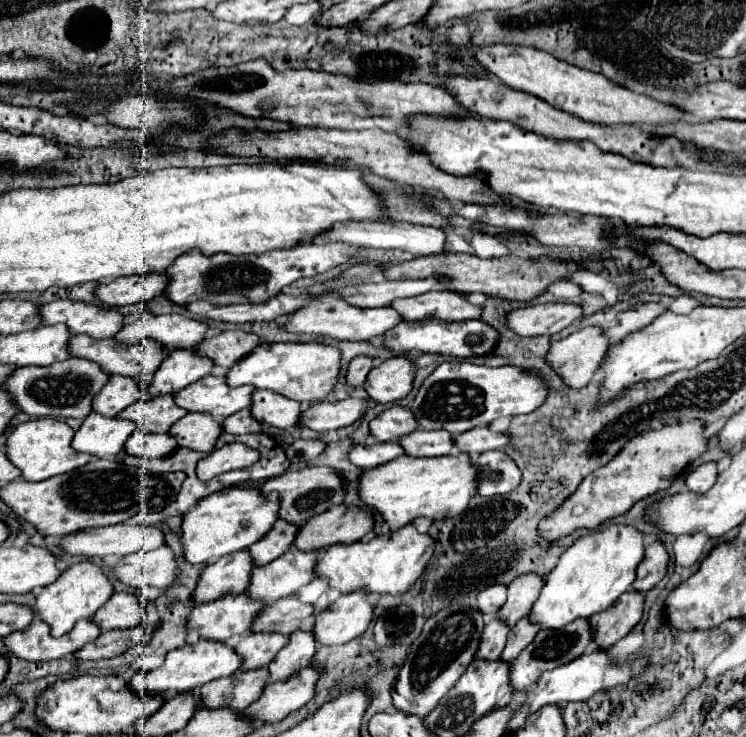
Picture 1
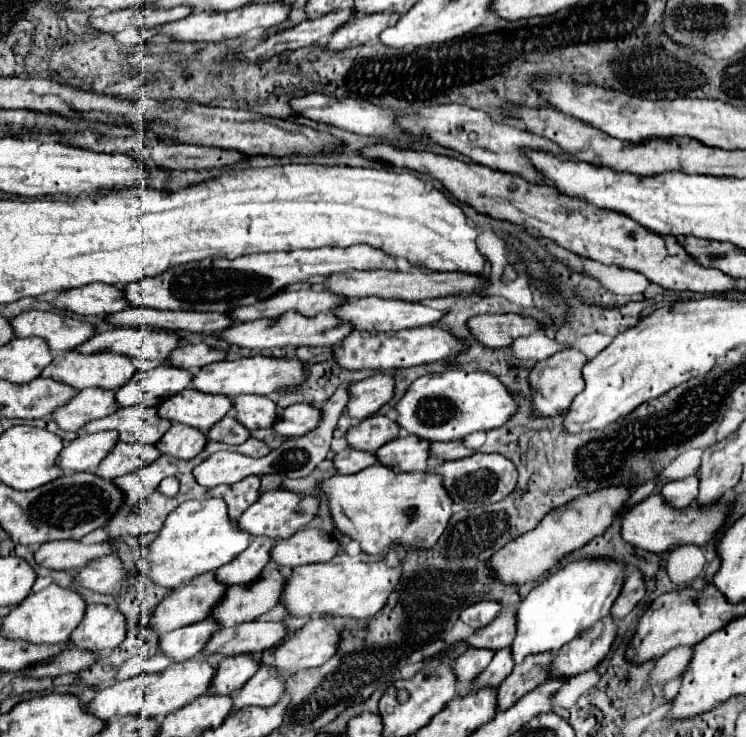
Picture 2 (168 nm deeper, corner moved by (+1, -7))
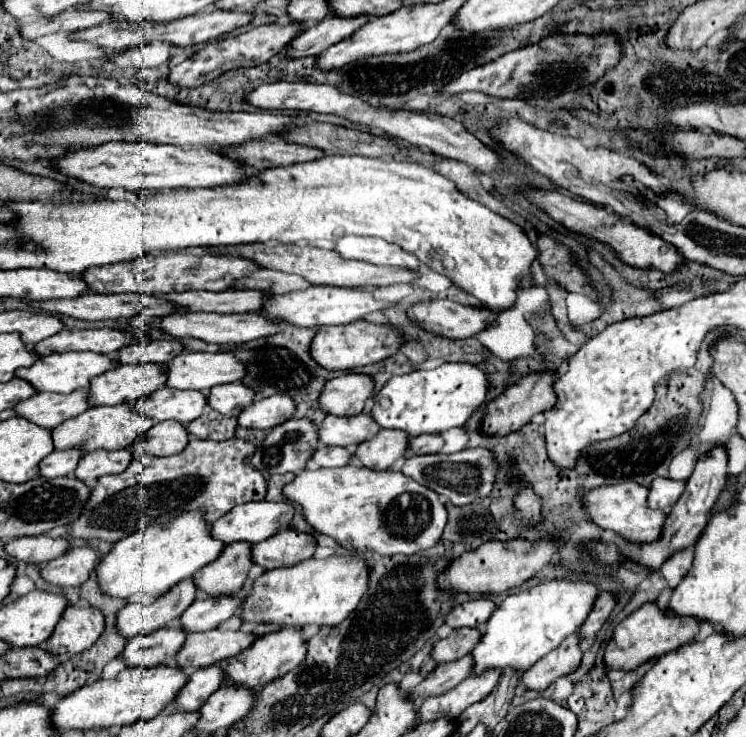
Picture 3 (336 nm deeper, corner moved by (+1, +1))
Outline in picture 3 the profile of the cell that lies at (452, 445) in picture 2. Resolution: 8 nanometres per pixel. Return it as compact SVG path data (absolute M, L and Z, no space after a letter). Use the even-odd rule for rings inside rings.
M419 435L409 439L409 449L417 455L427 455L427 453L439 453L443 449L443 437L441 435Z

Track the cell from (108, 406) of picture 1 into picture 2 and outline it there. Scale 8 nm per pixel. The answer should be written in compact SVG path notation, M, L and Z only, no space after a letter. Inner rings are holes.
M83 389L69 403L57 407L51 413L51 421L55 421L63 431L77 431L85 425L85 421L101 419L117 409L115 391L107 389Z

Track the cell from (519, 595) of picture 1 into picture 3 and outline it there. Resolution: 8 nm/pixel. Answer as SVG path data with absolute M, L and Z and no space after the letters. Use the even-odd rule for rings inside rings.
M469 627L453 629L449 637L445 637L445 639L441 639L441 641L435 643L431 657L437 663L459 659L459 657L463 657L463 655L467 655L467 653L473 651L473 647L481 639L481 635L483 633L479 629L469 629Z

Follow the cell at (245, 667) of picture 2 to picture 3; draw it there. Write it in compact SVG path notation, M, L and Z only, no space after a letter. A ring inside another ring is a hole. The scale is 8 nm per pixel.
M219 665L195 669L187 685L177 693L175 703L179 711L197 711L209 695L213 695L225 683L225 671Z

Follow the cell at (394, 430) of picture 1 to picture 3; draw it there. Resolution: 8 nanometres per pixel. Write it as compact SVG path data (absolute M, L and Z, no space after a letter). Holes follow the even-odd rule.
M359 413L353 417L327 415L319 429L319 437L327 445L341 445L353 449L369 437L377 435L379 431L381 427L367 413Z

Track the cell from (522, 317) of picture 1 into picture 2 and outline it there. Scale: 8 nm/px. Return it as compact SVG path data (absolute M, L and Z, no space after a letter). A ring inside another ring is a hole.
M507 313L507 315L471 317L467 321L467 329L481 345L495 349L495 347L509 347L513 339L537 331L541 329L541 325L531 317Z

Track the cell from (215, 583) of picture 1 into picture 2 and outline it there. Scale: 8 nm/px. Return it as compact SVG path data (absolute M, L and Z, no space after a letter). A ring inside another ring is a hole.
M205 573L201 577L195 577L193 581L185 583L183 587L171 591L153 611L149 611L147 615L143 613L141 615L141 627L143 629L149 629L149 631L155 631L159 635L163 633L169 633L177 627L187 627L191 623L197 623L197 621L203 621L209 611L215 607L215 603L221 599L221 595L225 593L225 585L221 585L217 579L215 579L215 573Z

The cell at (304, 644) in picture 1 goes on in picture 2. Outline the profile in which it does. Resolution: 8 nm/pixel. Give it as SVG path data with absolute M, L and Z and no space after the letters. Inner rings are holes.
M259 667L259 671L241 687L241 691L233 695L233 709L231 709L229 717L231 717L233 713L237 713L239 709L247 707L247 705L261 705L261 707L271 707L271 705L275 705L275 703L281 699L283 689L285 689L285 681L281 679L281 673L279 673L277 669Z

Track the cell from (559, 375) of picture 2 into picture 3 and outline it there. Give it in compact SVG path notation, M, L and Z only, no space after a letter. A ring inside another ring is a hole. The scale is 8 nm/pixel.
M555 371L529 373L529 375L519 377L511 387L505 389L503 395L499 395L497 399L493 399L485 405L483 433L485 435L507 435L507 433L519 431L525 423L531 421L531 417L545 413L545 409L551 409L557 403L557 393L555 393L557 379L559 379L559 375Z

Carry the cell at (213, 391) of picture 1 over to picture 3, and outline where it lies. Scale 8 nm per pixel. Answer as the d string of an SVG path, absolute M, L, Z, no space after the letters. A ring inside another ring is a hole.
M161 387L149 397L139 399L133 407L137 413L153 421L175 419L183 425L189 425L189 421L195 421L203 415L207 405L209 401L203 391L179 391L171 387Z

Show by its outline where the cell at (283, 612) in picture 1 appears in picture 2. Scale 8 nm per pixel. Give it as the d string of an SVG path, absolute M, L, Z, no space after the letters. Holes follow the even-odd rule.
M241 623L229 629L221 629L213 633L207 645L201 649L201 655L221 655L235 657L247 653L261 653L271 649L285 637L285 625L281 623Z

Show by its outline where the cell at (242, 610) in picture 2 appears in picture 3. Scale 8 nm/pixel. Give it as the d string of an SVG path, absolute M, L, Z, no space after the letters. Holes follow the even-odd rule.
M213 595L195 599L189 609L181 615L179 623L187 633L195 631L211 631L217 629L223 621L235 615L235 611L241 607L243 599L233 595Z

